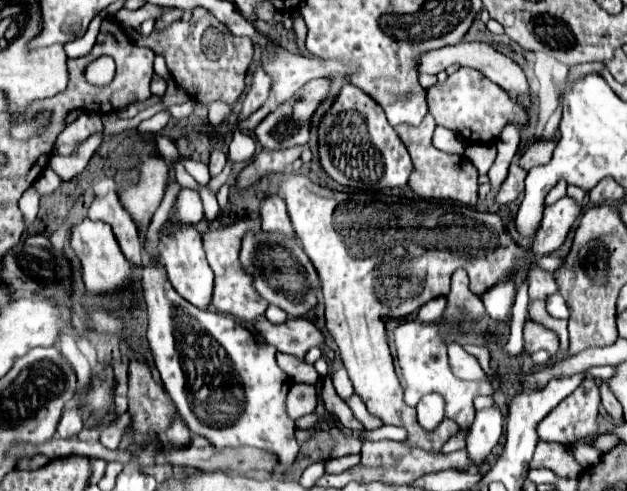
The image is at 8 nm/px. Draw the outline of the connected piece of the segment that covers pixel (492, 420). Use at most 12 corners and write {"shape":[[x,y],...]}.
{"shape":[[500,405],[476,411],[466,433],[474,465],[482,465],[502,435]]}

